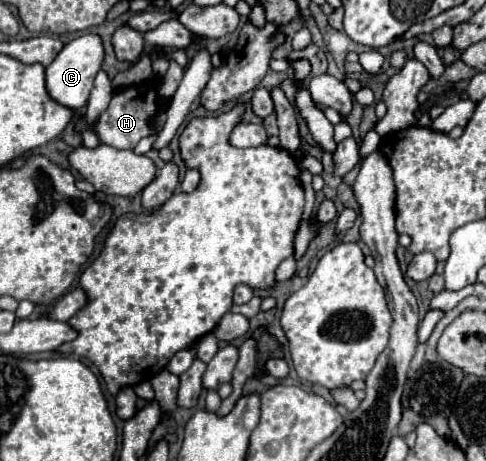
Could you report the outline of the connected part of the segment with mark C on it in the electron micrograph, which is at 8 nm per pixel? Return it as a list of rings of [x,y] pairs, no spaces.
[[[87,33],[87,35],[81,35],[73,41],[69,41],[61,49],[61,53],[53,59],[53,63],[45,69],[45,83],[47,83],[49,95],[65,107],[71,107],[71,109],[83,107],[93,89],[95,75],[103,67],[103,59],[105,59],[105,49],[103,49],[103,41],[99,35]]]

